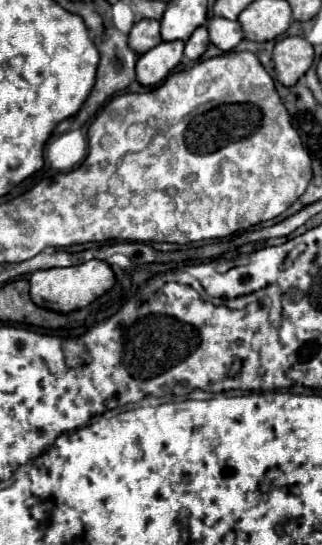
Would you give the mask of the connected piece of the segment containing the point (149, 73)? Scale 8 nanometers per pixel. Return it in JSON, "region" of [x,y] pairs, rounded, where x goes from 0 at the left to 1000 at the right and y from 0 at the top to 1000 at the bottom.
{"region":[[[568,75],[494,79],[475,94],[457,94],[425,112],[425,149],[450,160],[494,156],[556,116],[568,105]]]}

